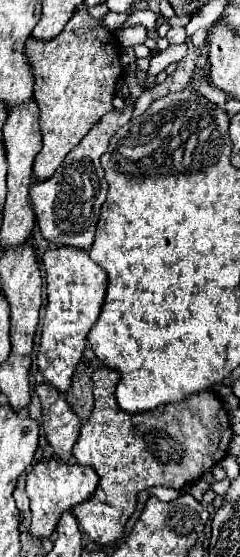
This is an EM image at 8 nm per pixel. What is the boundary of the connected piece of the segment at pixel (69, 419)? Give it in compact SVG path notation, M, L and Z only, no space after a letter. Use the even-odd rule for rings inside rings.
M42 383L36 387L36 393L42 403L42 419L44 419L42 427L44 427L46 439L52 445L56 457L68 463L82 423L72 413L62 393L58 393L52 385Z

